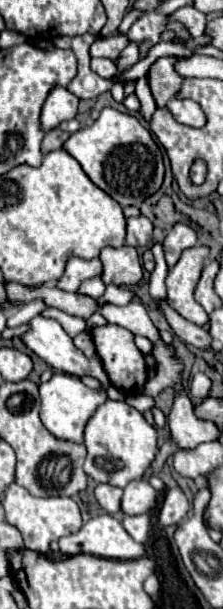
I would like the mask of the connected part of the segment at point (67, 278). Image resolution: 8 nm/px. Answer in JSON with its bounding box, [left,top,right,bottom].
[57,257,101,291]

